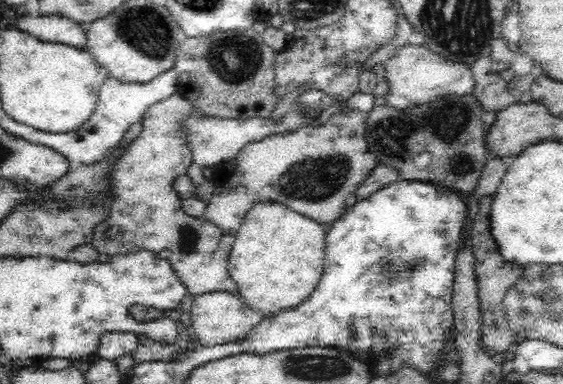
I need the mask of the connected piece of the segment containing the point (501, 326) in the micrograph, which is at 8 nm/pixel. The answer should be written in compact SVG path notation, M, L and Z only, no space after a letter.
M492 196L481 198L480 208L475 216L474 227L470 232L470 249L475 257L474 273L477 283L478 311L480 314L480 342L488 352L505 353L515 342L514 333L510 330L502 300L505 291L521 276L524 265L507 262L501 255L499 245L491 230Z

